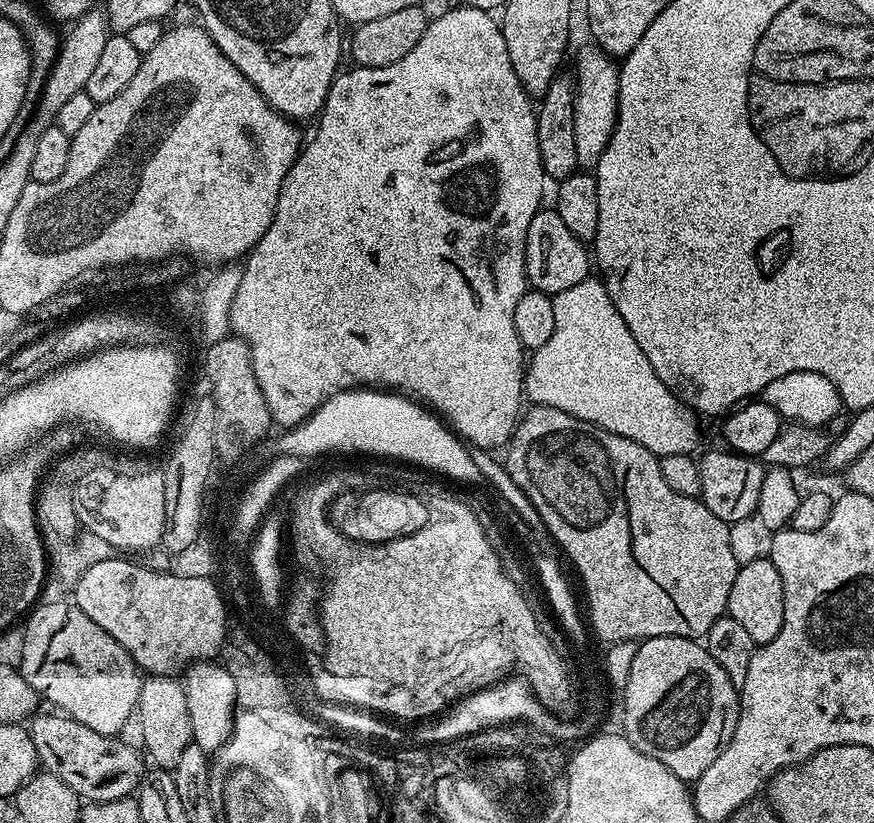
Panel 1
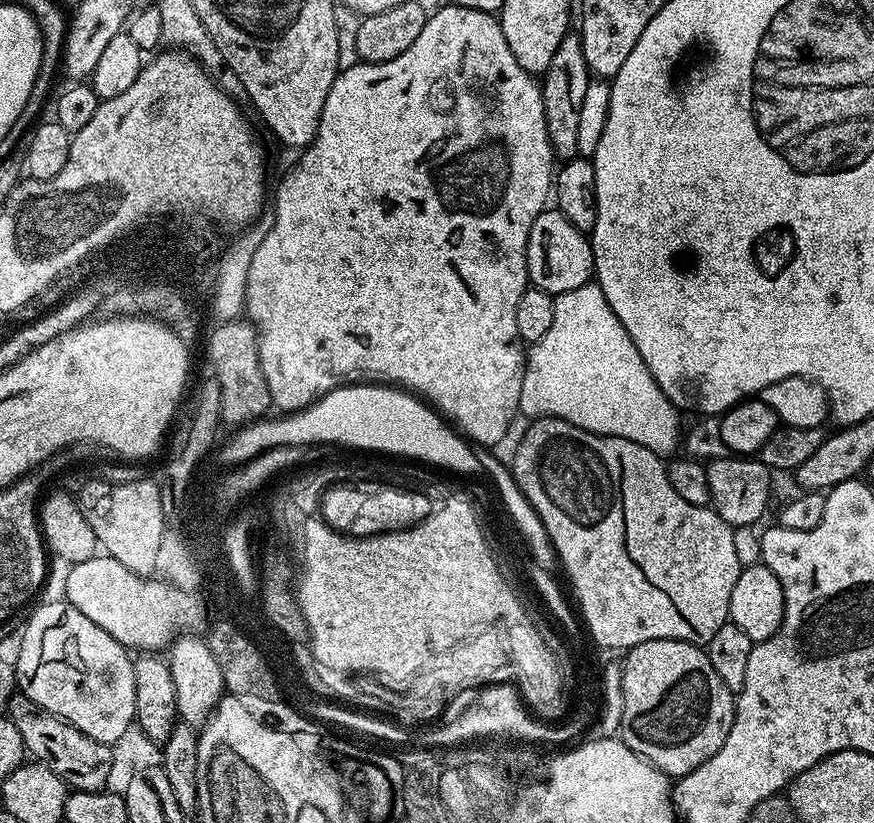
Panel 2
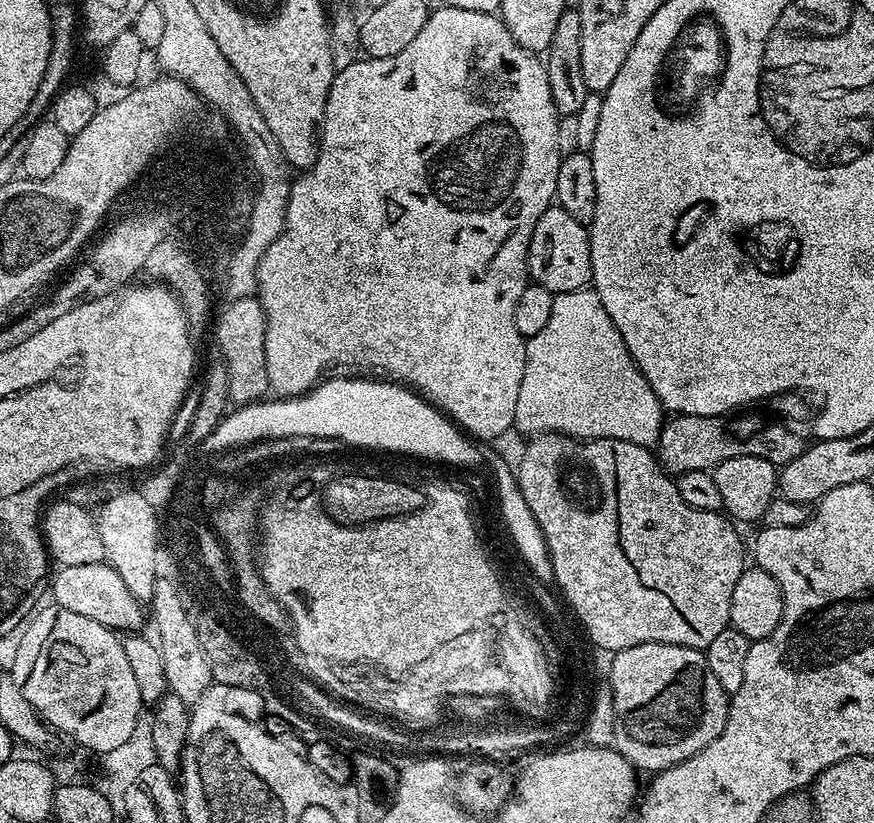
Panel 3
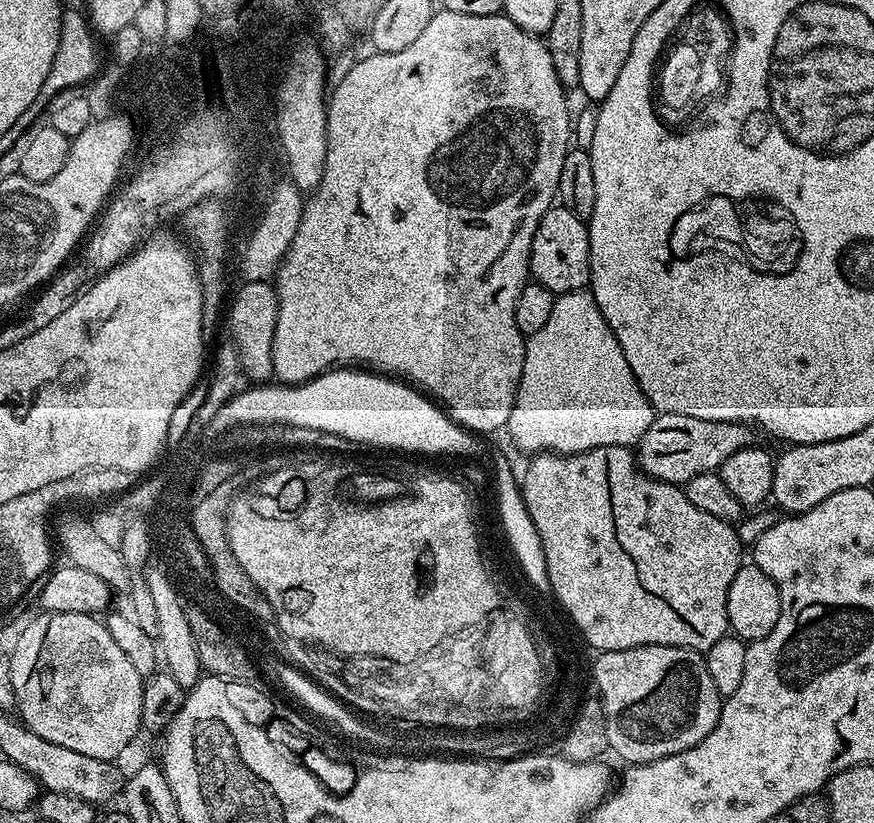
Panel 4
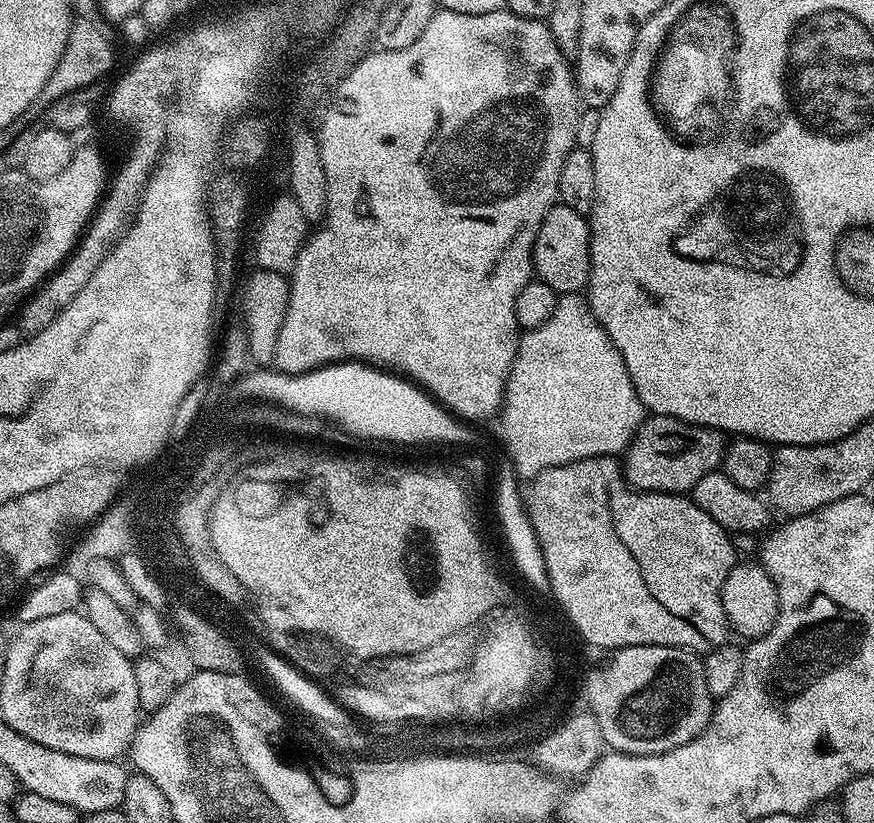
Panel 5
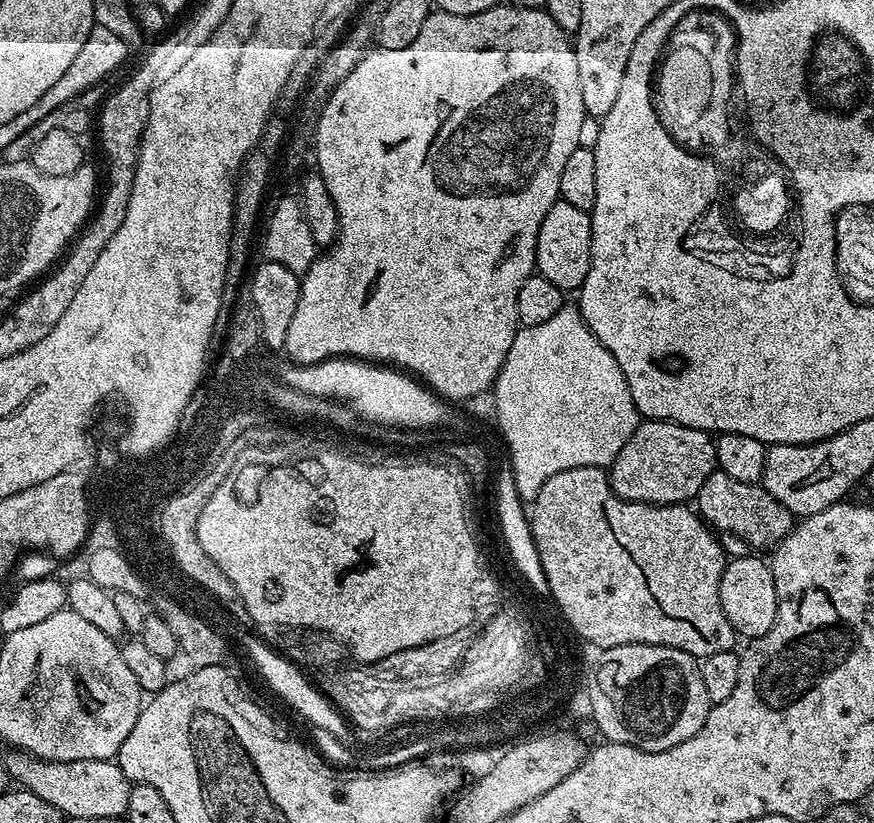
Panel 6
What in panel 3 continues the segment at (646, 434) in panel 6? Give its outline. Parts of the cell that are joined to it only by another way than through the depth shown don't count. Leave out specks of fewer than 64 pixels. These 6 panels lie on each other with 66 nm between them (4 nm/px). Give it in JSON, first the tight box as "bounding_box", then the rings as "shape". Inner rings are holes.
{"bounding_box":[654,415,806,474],"shape":[[[673,415],[665,423],[660,432],[660,439],[654,448],[655,455],[664,471],[669,474],[679,474],[690,470],[707,472],[722,462],[726,462],[726,458],[739,456],[766,458],[766,462],[770,462],[779,470],[785,464],[794,462],[794,458],[798,458],[798,454],[802,454],[806,447],[806,440],[803,440],[794,429],[787,428],[784,424],[768,424],[765,428],[750,433],[745,440],[739,440],[738,437],[724,432],[724,422],[719,416]]]}

